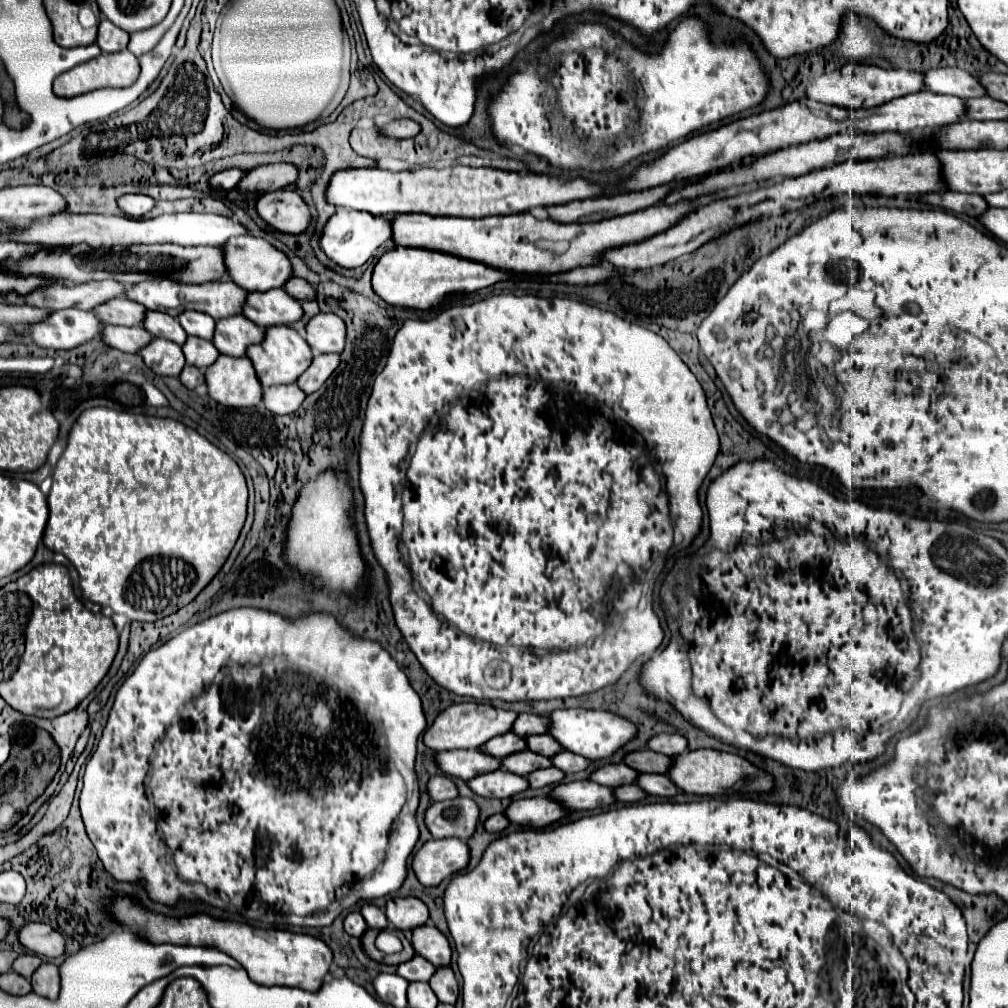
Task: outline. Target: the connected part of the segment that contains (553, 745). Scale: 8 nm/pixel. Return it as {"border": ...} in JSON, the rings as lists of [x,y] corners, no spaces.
{"border":[[[544,734],[544,736],[528,736],[526,742],[528,742],[528,748],[530,748],[532,752],[538,752],[538,754],[548,756],[548,758],[550,758],[550,756],[556,756],[558,752],[564,750],[564,748],[560,748],[558,740],[552,738],[550,734]]]}

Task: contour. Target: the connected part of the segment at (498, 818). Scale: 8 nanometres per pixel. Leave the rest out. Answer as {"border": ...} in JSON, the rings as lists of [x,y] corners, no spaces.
{"border":[[[494,814],[494,816],[490,816],[490,818],[484,822],[484,828],[486,828],[488,832],[502,832],[508,824],[510,824],[510,820],[508,820],[504,814]]]}

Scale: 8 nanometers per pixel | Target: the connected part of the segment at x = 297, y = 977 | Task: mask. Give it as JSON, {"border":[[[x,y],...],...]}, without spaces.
{"border":[[[128,898],[116,900],[110,908],[114,918],[124,926],[134,926],[150,942],[172,942],[172,944],[192,944],[192,946],[214,946],[242,964],[248,976],[262,986],[294,986],[308,992],[318,992],[322,988],[324,976],[332,964],[332,950],[318,938],[308,934],[294,934],[286,930],[262,930],[250,928],[248,924],[214,920],[206,914],[188,916],[182,920],[164,918],[144,910],[140,904],[130,902]]]}

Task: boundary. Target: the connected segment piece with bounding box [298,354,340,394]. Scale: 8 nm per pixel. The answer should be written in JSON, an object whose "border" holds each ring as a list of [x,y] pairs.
{"border":[[[320,354],[320,356],[316,356],[312,360],[310,368],[298,378],[298,386],[306,394],[316,392],[330,378],[330,374],[338,368],[338,364],[340,364],[340,356],[338,354]]]}

